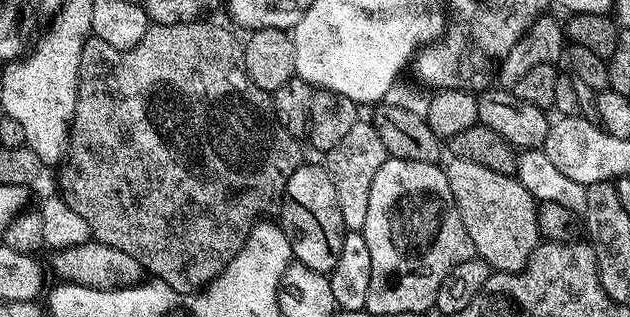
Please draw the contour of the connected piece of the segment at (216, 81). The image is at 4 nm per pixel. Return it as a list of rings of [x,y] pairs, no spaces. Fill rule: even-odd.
[[[208,19],[192,20],[186,24],[154,24],[150,23],[147,34],[143,34],[143,42],[126,52],[115,50],[115,46],[107,46],[107,42],[98,36],[90,35],[83,46],[83,54],[79,62],[79,78],[77,79],[77,101],[75,114],[69,129],[69,150],[67,164],[77,171],[77,176],[69,176],[65,180],[63,198],[91,226],[91,237],[101,244],[115,246],[115,250],[123,250],[123,254],[131,254],[135,262],[146,273],[149,272],[154,281],[160,282],[166,289],[175,292],[192,294],[210,284],[226,264],[237,255],[249,229],[258,223],[264,212],[278,207],[281,197],[285,195],[285,187],[295,174],[295,170],[303,162],[298,137],[287,134],[283,126],[273,116],[273,102],[270,93],[259,90],[251,78],[247,78],[247,70],[243,62],[245,49],[240,39],[236,40],[221,24],[208,24]]]

